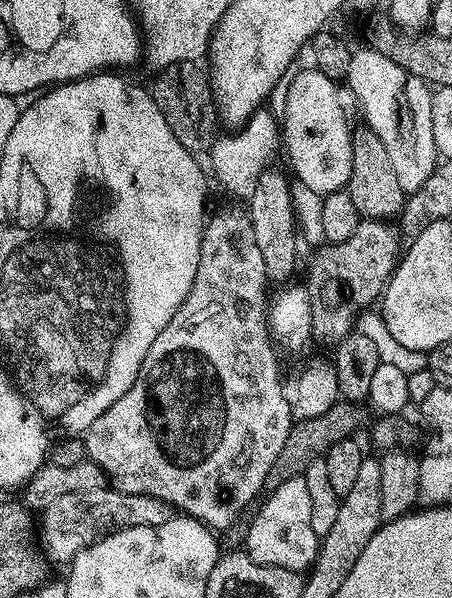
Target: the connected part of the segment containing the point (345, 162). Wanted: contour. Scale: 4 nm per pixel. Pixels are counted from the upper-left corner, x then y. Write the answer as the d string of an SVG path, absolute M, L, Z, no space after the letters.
M306 66L302 72L292 73L293 81L285 92L285 117L279 120L279 136L283 141L283 152L293 167L296 183L307 186L307 190L315 190L321 197L332 192L342 191L351 178L351 154L353 153L353 133L351 123L345 117L345 108L341 105L341 96L337 93L338 81L327 78L317 68Z

